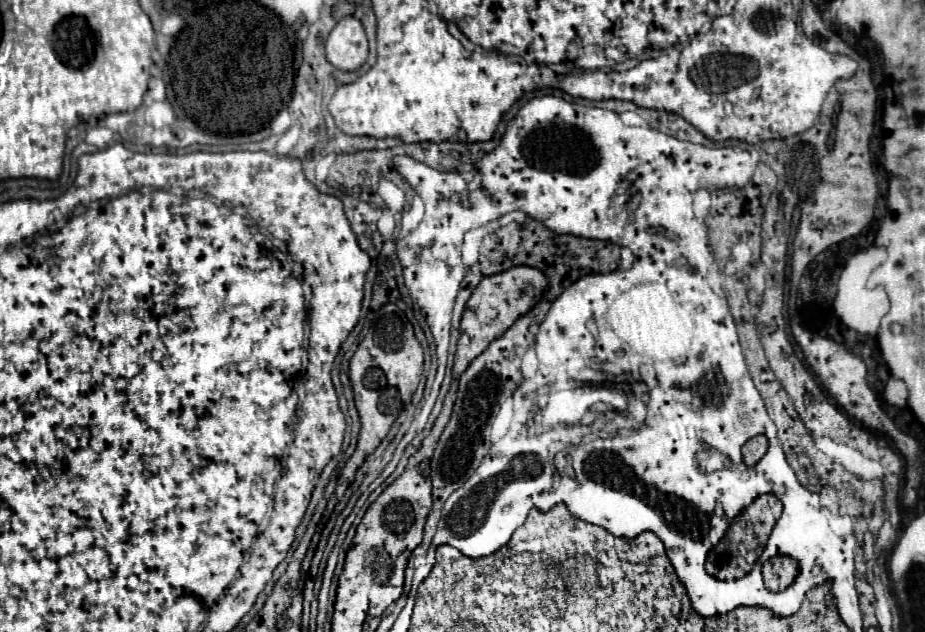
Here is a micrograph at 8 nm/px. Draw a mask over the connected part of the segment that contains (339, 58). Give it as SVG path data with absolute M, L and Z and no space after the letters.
M343 16L331 30L327 42L327 60L339 70L357 70L369 54L363 24L355 16Z

